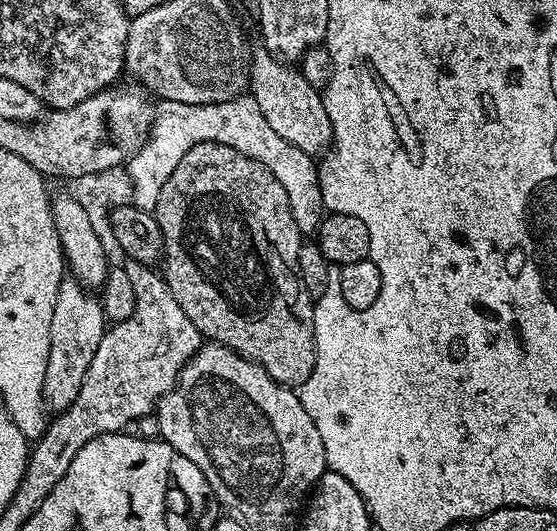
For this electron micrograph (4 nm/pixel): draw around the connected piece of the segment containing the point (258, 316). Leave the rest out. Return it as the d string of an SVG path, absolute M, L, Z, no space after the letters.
M201 143L192 145L192 149L188 149L188 153L180 157L180 165L172 169L172 177L168 177L168 181L164 181L164 189L160 189L160 197L152 214L160 225L164 241L164 262L161 264L160 274L165 279L172 297L176 297L180 309L188 313L188 321L196 325L203 340L224 345L236 354L259 363L277 383L283 383L291 389L301 388L314 368L314 305L300 278L298 251L302 248L304 236L298 232L296 217L292 217L292 205L288 205L288 193L284 193L284 185L280 185L280 181L276 181L276 177L272 177L272 173L264 169L264 165L252 161L252 157L244 157L244 153L228 145Z

